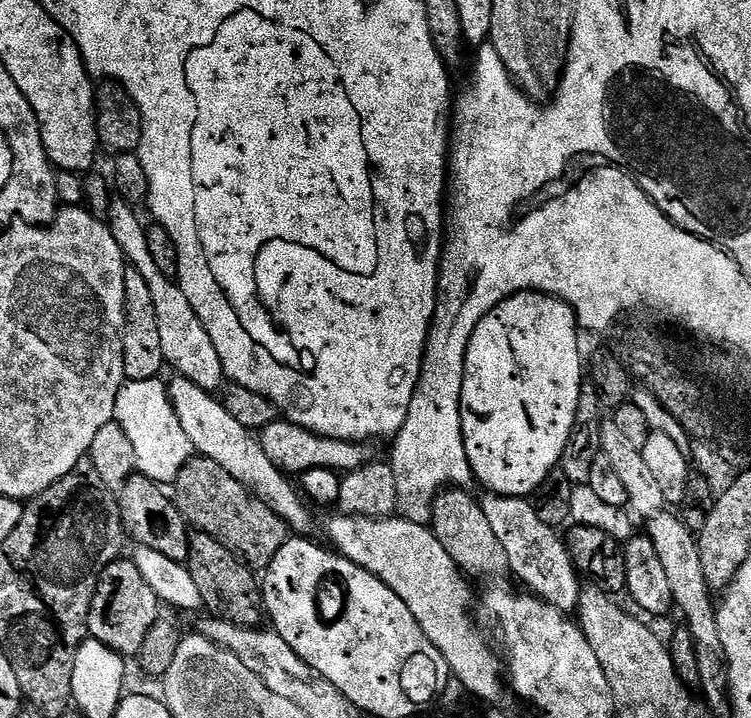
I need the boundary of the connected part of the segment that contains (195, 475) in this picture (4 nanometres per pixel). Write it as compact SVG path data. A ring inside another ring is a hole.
M203 458L189 460L188 465L180 471L180 477L174 481L175 488L176 509L180 511L185 521L197 532L209 534L228 532L228 537L226 537L228 547L232 549L233 553L239 554L243 563L253 570L268 569L270 562L278 554L278 550L282 550L282 546L290 539L290 529L284 520L278 518L259 498L247 492L242 486L242 482L230 478L230 474L226 474L226 470L222 470L222 466L218 466L218 462L210 462Z

